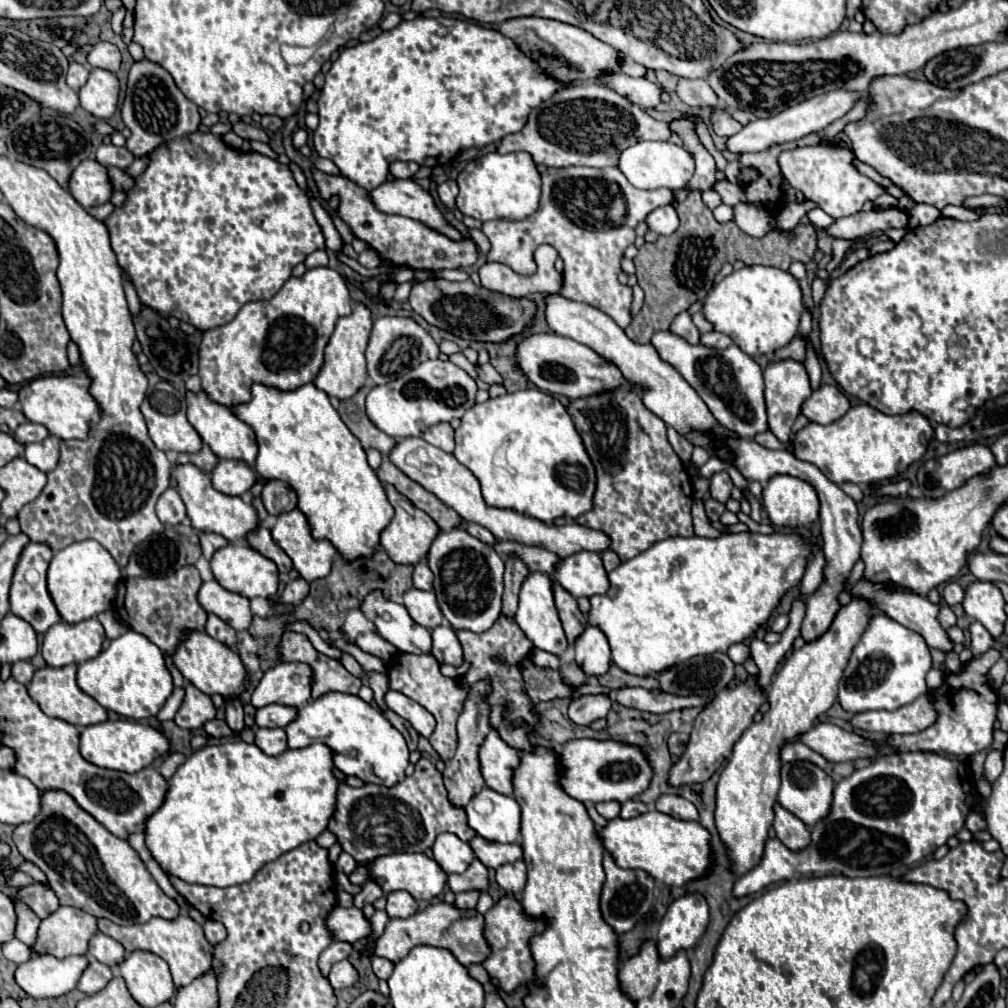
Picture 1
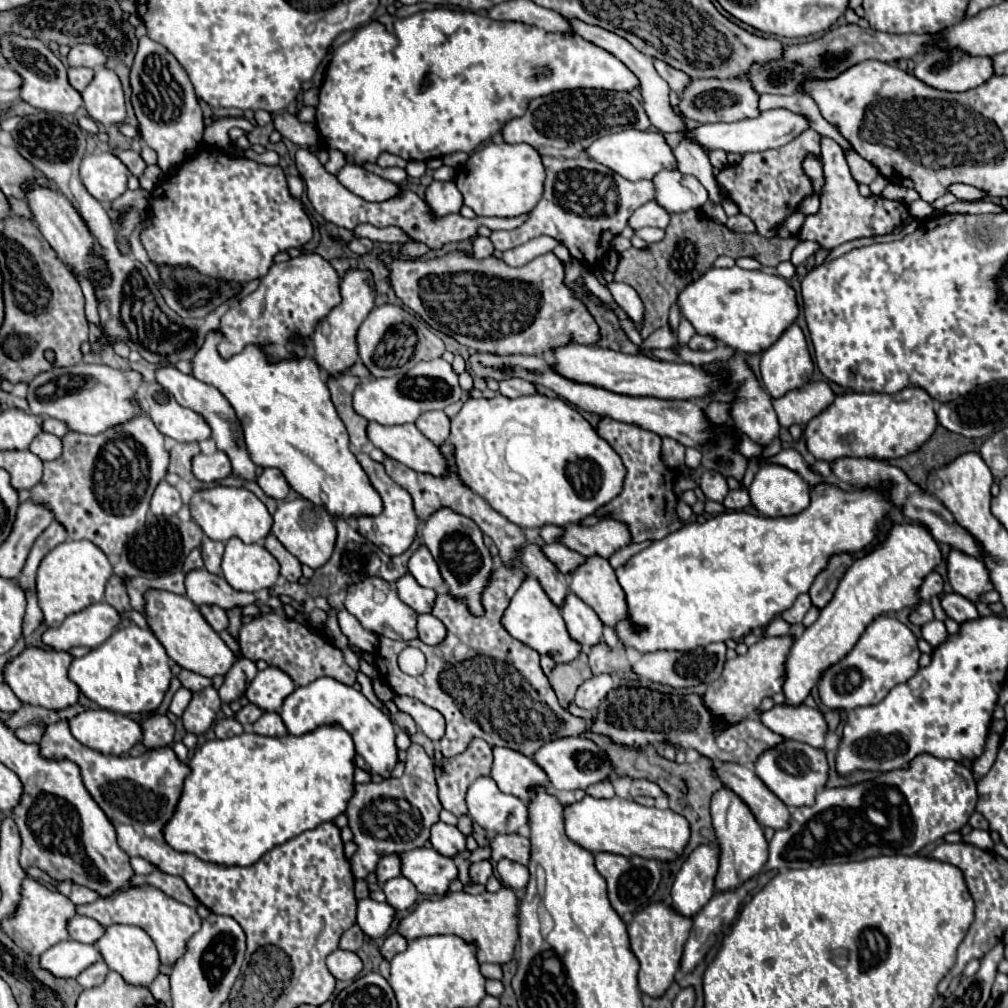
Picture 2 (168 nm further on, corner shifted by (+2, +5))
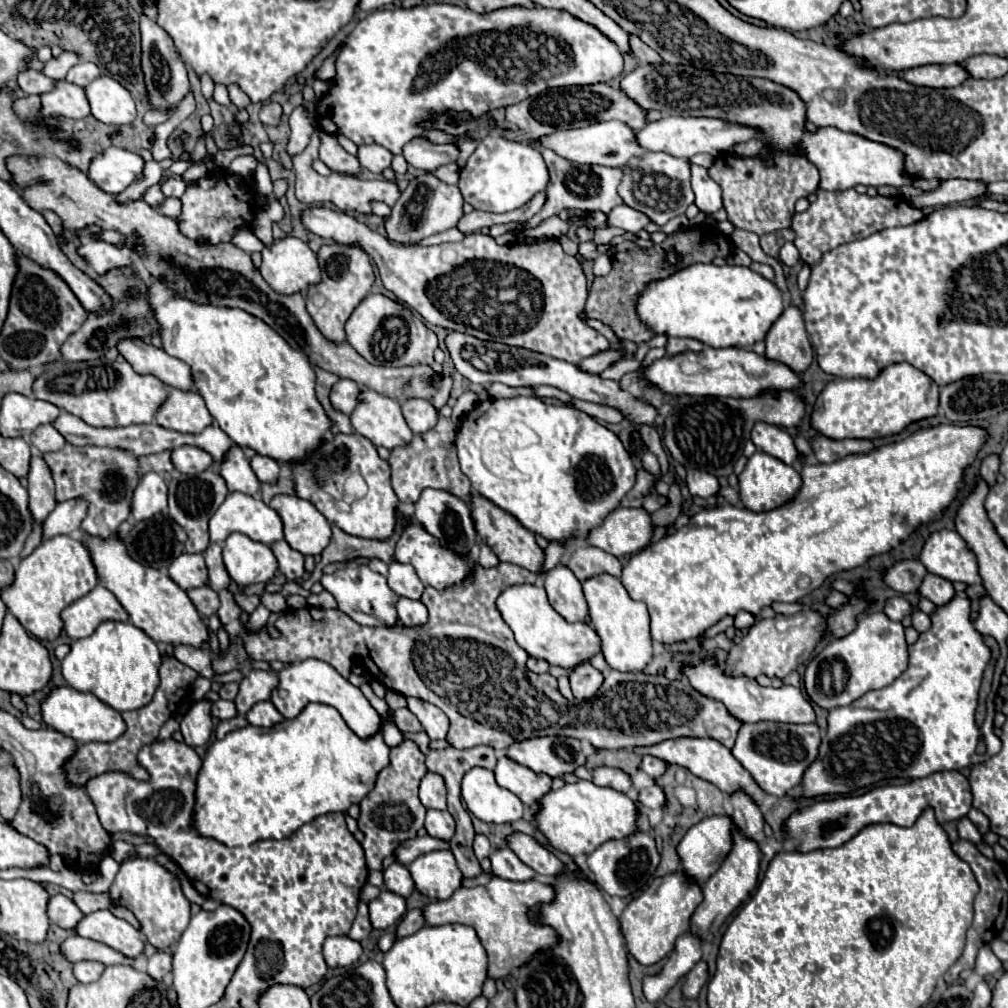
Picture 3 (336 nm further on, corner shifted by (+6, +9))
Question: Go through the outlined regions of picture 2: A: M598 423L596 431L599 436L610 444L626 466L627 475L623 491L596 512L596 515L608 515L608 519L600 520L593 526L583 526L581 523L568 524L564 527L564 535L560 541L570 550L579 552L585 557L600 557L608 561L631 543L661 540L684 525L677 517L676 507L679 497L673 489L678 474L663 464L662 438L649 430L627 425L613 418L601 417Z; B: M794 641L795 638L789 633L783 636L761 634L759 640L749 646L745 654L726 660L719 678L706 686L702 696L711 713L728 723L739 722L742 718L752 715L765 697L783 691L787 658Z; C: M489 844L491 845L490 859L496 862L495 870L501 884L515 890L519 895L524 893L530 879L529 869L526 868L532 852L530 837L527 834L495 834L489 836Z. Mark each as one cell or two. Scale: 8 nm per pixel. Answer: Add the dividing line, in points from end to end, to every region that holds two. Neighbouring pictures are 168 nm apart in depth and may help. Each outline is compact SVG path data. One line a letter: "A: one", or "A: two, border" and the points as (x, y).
A: two, border (609, 516), (620, 519), (626, 525), (630, 531), (632, 542)
B: one
C: two, border (496, 862), (501, 857), (507, 857), (521, 863), (525, 867)

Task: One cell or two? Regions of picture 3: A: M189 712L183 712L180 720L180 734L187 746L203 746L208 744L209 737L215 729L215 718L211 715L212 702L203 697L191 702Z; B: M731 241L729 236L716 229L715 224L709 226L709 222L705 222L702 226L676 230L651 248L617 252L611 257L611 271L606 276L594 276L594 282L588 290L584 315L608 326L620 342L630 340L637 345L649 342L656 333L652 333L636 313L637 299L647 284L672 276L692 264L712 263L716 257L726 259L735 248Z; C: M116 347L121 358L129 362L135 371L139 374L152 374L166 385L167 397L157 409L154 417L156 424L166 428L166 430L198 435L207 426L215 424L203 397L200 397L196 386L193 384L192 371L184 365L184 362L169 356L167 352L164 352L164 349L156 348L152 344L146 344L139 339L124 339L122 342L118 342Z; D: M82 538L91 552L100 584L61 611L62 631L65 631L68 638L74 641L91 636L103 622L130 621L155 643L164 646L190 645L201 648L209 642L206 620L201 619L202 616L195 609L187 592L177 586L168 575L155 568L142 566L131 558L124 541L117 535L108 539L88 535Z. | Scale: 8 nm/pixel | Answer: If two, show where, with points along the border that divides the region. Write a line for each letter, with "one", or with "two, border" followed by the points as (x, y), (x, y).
A: one
B: one
C: two, border (166, 387), (170, 386), (182, 391), (197, 392)
D: two, border (100, 583), (113, 594), (126, 611), (130, 620)

